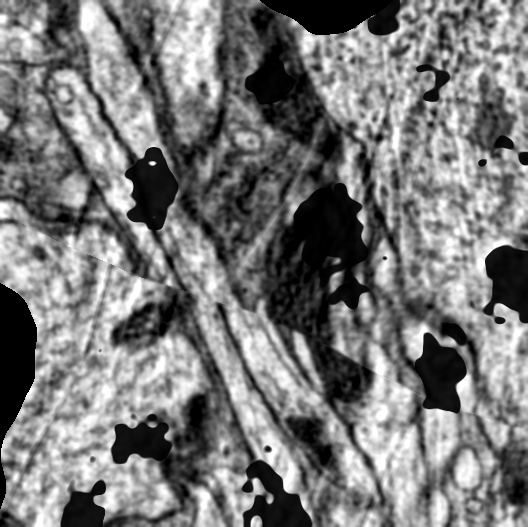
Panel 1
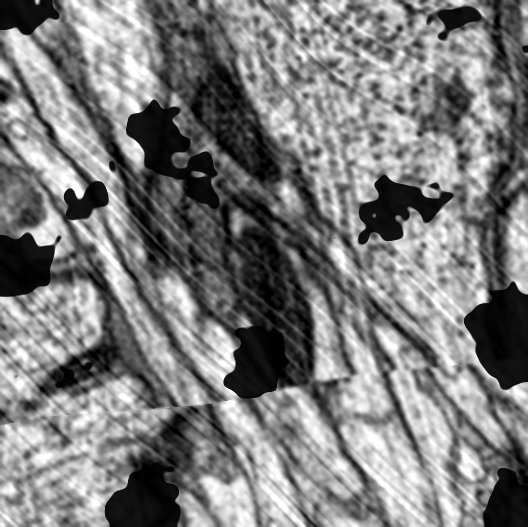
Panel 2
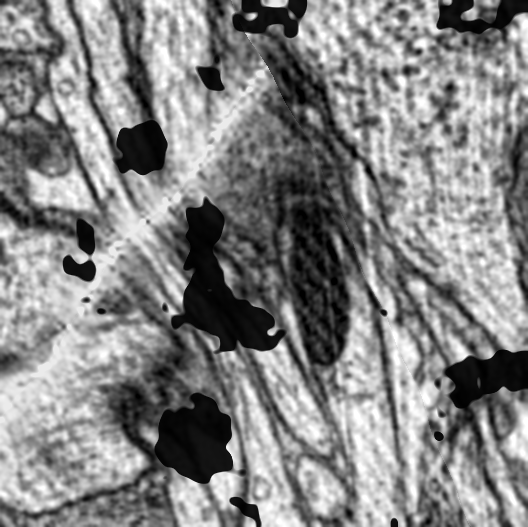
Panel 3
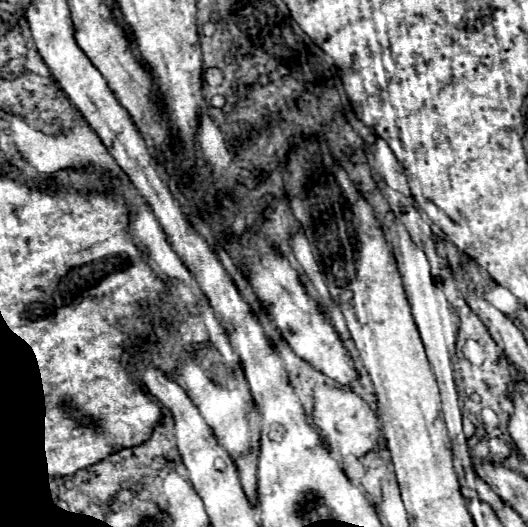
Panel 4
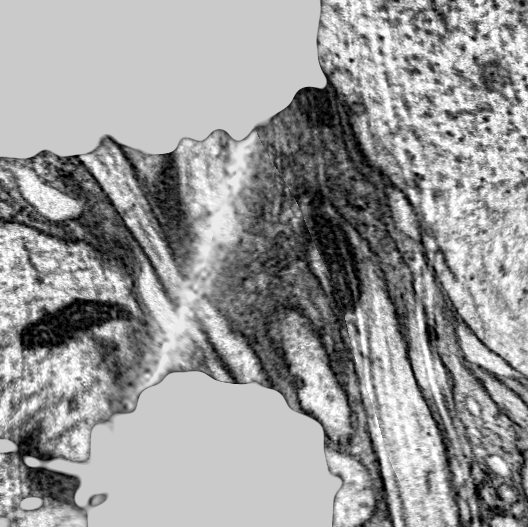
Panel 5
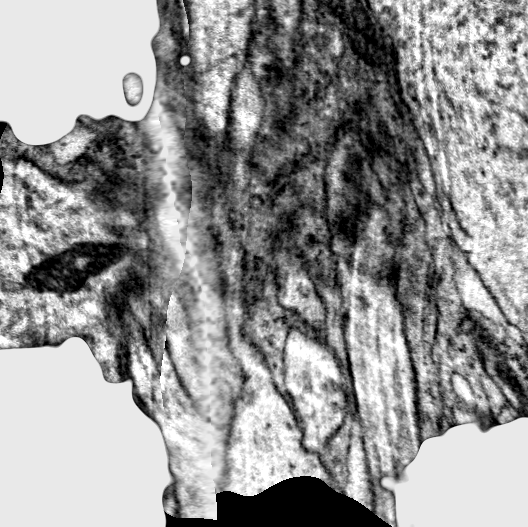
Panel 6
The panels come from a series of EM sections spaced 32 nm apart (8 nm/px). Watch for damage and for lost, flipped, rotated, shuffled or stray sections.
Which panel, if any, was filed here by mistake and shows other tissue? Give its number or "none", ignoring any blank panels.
none

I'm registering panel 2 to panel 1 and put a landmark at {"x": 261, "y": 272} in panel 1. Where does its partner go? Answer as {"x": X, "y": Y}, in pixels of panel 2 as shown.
{"x": 225, "y": 281}

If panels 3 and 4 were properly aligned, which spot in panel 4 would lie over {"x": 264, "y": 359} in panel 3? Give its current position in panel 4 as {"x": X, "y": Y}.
{"x": 269, "y": 295}

